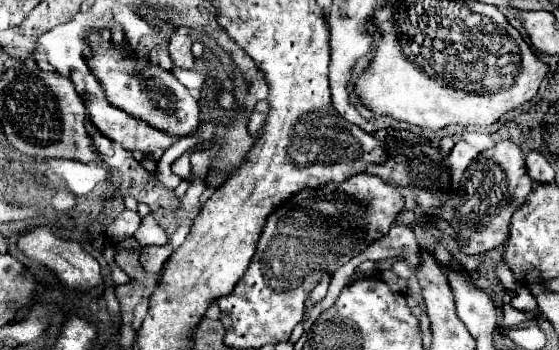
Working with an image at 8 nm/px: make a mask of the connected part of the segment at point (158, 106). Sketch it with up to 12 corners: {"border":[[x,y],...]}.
{"border":[[89,36],[87,66],[115,108],[171,136],[199,104],[171,72]]}

